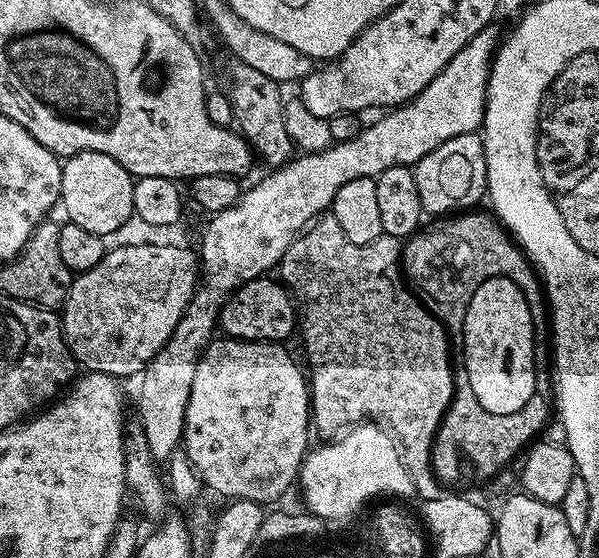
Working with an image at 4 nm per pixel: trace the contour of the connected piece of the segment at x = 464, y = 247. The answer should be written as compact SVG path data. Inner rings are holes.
M464 213L437 222L440 224L429 231L421 229L402 247L402 271L411 290L427 311L431 311L443 325L450 340L454 386L452 400L432 442L432 472L441 484L449 483L452 489L462 489L458 487L468 487L471 483L487 483L507 468L512 463L511 459L516 454L519 456L550 422L549 396L544 393L532 395L530 401L518 409L518 413L489 413L487 409L482 409L478 397L474 397L470 373L466 373L464 364L464 326L466 309L470 309L470 297L474 297L482 281L490 281L490 277L506 277L523 287L528 307L539 320L539 334L552 335L552 320L549 318L550 304L542 280L515 238L491 214L472 214L476 213Z

